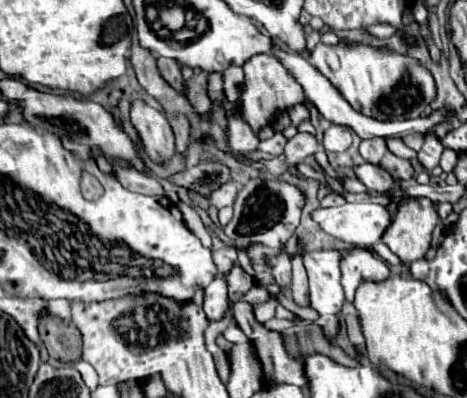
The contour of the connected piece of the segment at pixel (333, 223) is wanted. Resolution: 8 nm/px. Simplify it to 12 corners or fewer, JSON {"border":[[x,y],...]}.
{"border":[[379,203],[319,207],[311,219],[359,247],[381,241],[391,213]]}

